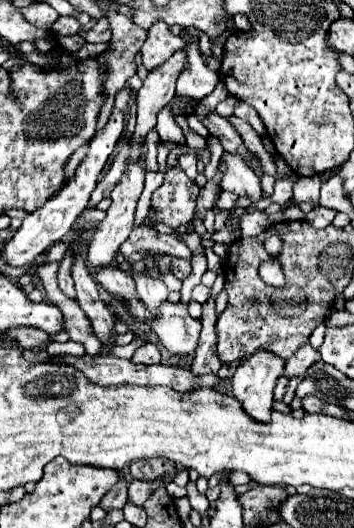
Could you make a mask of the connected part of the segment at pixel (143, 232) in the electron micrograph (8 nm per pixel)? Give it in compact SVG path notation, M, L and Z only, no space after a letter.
M134 225L128 241L122 243L122 247L120 247L120 253L124 253L126 257L130 257L136 251L170 253L170 255L176 255L176 257L182 257L182 259L188 259L188 261L192 257L186 243L182 243L178 237L164 235L156 229L148 229L146 225Z

